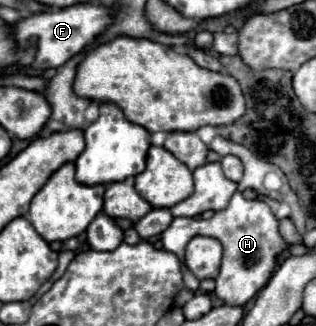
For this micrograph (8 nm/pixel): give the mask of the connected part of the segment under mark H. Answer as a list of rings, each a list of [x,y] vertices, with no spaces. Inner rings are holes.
[[[240,192],[230,198],[228,208],[214,212],[210,220],[202,218],[174,218],[172,224],[162,232],[162,248],[176,254],[182,263],[183,282],[187,289],[196,292],[199,280],[184,264],[184,248],[194,236],[212,236],[220,240],[224,253],[220,265],[220,274],[216,278],[216,296],[230,306],[244,306],[250,302],[270,280],[276,268],[276,256],[286,250],[286,242],[278,234],[278,220],[272,216],[270,208],[262,200],[246,200]]]

